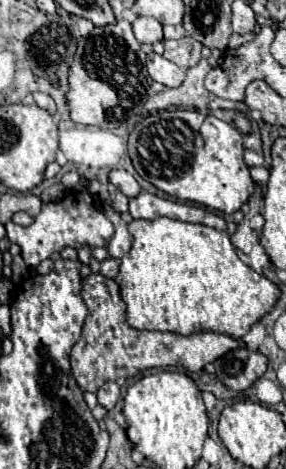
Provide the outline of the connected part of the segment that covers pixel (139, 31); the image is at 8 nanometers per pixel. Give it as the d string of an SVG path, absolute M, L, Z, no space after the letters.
M137 17L133 21L133 33L139 43L155 43L163 41L163 27L153 17Z

